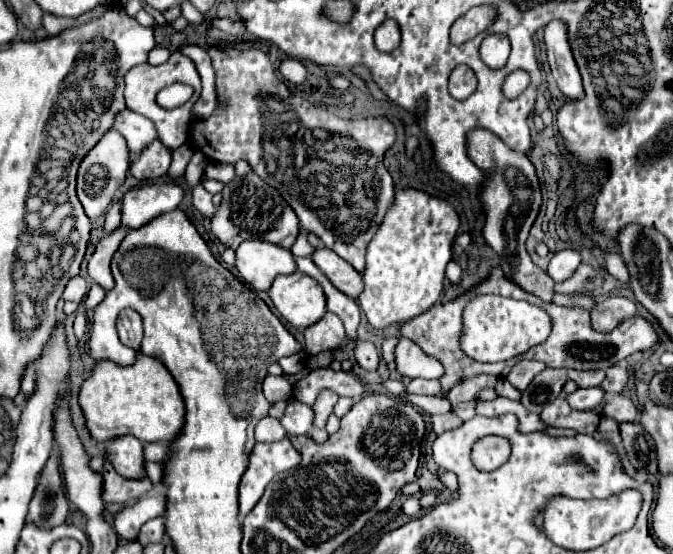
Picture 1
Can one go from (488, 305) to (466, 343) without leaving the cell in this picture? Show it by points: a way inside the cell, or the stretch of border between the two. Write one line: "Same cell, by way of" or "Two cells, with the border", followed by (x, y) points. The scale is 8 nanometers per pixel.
Same cell, by way of (489, 334)

